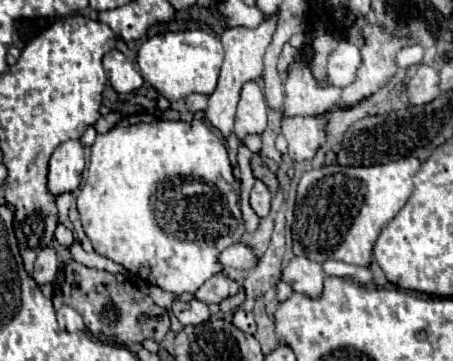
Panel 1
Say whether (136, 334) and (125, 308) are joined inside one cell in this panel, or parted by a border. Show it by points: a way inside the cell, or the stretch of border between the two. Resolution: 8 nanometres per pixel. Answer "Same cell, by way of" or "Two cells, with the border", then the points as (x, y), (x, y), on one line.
Same cell, by way of (128, 321)

